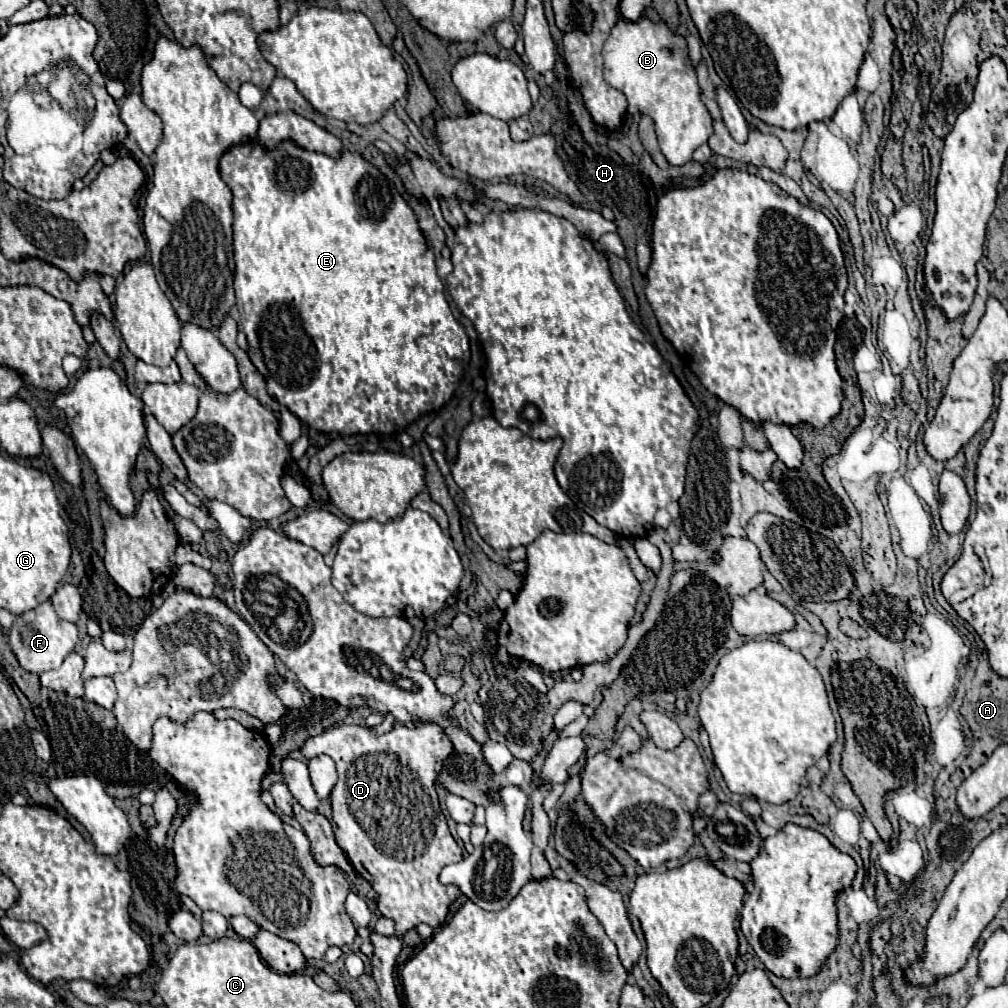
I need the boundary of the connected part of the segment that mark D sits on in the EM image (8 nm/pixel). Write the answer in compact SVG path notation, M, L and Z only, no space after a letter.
M421 723L415 727L395 725L389 733L377 735L371 727L339 725L317 737L311 737L303 745L303 755L329 755L337 763L339 781L331 795L335 841L349 857L355 871L371 883L377 893L377 907L383 917L395 921L397 937L403 937L419 923L427 923L437 929L445 923L449 905L459 897L459 887L443 885L439 873L445 865L463 859L463 851L449 833L445 815L441 813L435 783L443 769L443 761L451 755L453 745L437 723Z

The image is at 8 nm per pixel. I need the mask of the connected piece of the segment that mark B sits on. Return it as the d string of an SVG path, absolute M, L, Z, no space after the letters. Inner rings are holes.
M641 17L633 23L619 19L605 41L603 59L605 81L627 97L629 113L643 113L653 119L659 147L667 161L677 167L689 163L695 149L707 143L713 133L713 119L701 101L701 89L685 37L669 29L665 21L653 23Z

